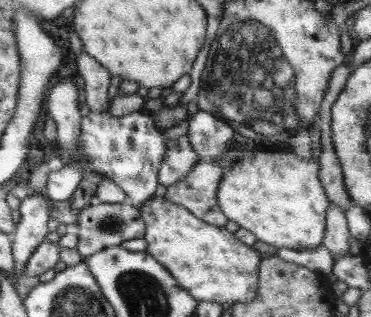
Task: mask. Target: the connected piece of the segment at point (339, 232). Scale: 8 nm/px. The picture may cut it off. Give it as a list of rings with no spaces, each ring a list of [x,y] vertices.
[[[335,203],[329,206],[327,218],[327,234],[323,246],[330,250],[333,260],[337,262],[345,253],[349,253],[350,243],[353,240],[346,222],[343,209]]]

